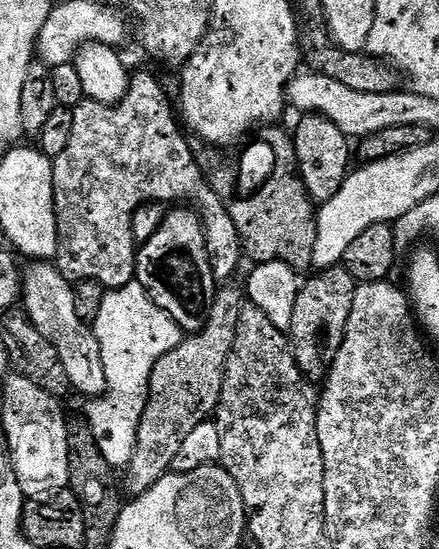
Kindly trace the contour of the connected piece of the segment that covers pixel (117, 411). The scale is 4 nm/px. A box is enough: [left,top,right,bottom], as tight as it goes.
[86,282,186,470]

